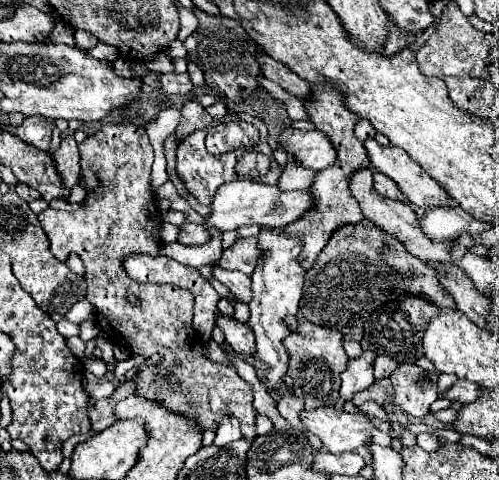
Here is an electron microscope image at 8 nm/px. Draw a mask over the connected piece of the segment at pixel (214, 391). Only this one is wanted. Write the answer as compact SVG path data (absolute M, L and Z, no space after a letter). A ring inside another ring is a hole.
M133 122L103 124L93 136L89 136L85 142L79 144L79 152L81 152L81 180L83 180L85 186L87 186L87 198L85 198L87 208L85 208L85 210L79 210L79 212L59 212L59 210L47 208L47 210L43 210L43 212L39 214L39 222L41 222L43 230L45 230L47 236L49 236L51 252L53 252L59 260L65 262L65 258L69 256L69 252L77 252L77 254L83 258L83 264L85 264L85 268L87 268L87 274L85 274L85 280L87 280L87 300L89 300L89 302L95 306L95 310L97 310L97 312L95 312L95 318L97 318L97 324L99 324L101 332L103 332L105 336L109 336L111 340L119 342L119 346L125 346L131 354L141 354L141 356L145 356L145 358L149 358L149 356L153 356L153 354L165 356L165 360L163 360L159 366L149 368L149 374L141 374L141 376L139 376L139 384L137 384L137 390L135 390L135 392L145 394L147 398L159 400L159 402L163 402L167 408L171 408L171 410L175 410L175 412L183 412L185 416L197 418L197 420L201 422L201 426L205 426L205 430L217 428L219 422L221 422L223 412L229 410L229 412L233 412L233 414L241 420L241 432L243 432L243 436L245 436L245 438L255 438L255 436L257 436L257 434L255 434L255 408L253 408L253 394L251 394L251 388L249 388L249 384L247 384L245 380L239 378L239 374L237 374L235 368L227 368L227 366L223 366L223 364L215 364L215 362L211 362L211 360L207 360L207 358L203 356L203 346L199 344L199 338L197 338L197 334L195 334L195 330L193 330L193 324L191 324L191 322L193 322L193 296L191 296L187 290L177 288L177 286L169 286L169 284L143 284L143 282L139 284L139 282L133 282L133 280L125 274L125 268L121 266L121 260L123 260L127 254L131 254L131 252L141 252L151 256L158 256L161 244L159 228L161 228L161 224L163 224L163 214L161 214L161 210L157 208L157 196L155 196L155 192L151 190L153 146L151 146L151 142L149 142L149 136L147 136L145 128L143 128L143 126L137 126L137 124L133 124ZM131 294L137 296L139 304L131 304L131 302L127 300L127 296L131 296Z

